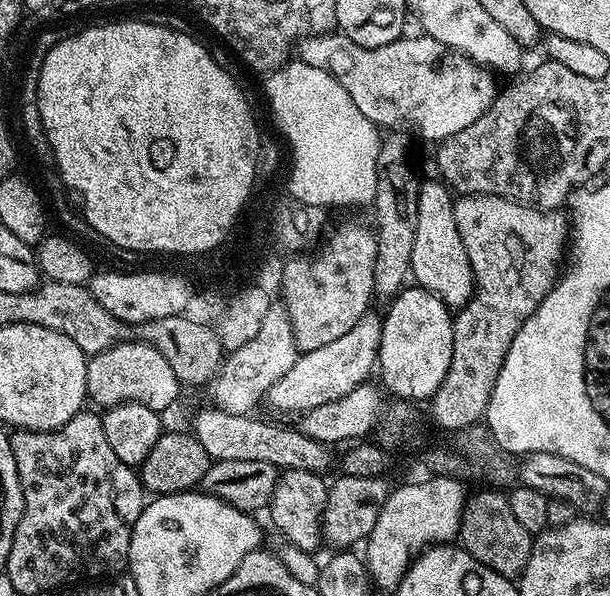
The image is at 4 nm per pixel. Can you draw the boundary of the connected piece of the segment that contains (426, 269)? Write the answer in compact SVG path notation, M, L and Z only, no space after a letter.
M423 182L418 188L418 220L416 241L412 244L410 273L413 282L451 309L461 309L474 292L474 274L468 261L468 249L460 241L460 229L456 229L454 200L451 188L445 182Z

